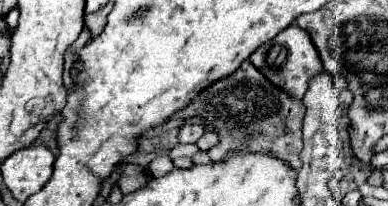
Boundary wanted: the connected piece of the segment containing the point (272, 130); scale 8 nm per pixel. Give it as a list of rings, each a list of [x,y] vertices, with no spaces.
[[[244,61],[240,69],[210,85],[210,89],[204,89],[190,107],[186,107],[182,113],[174,113],[174,119],[186,119],[186,117],[198,117],[210,120],[214,131],[220,135],[220,145],[216,145],[208,151],[213,162],[226,159],[228,153],[272,153],[278,159],[282,159],[286,165],[290,165],[294,171],[300,169],[300,151],[302,151],[302,105],[294,101],[292,97],[286,97],[286,93],[274,89],[258,69],[250,61]]]

